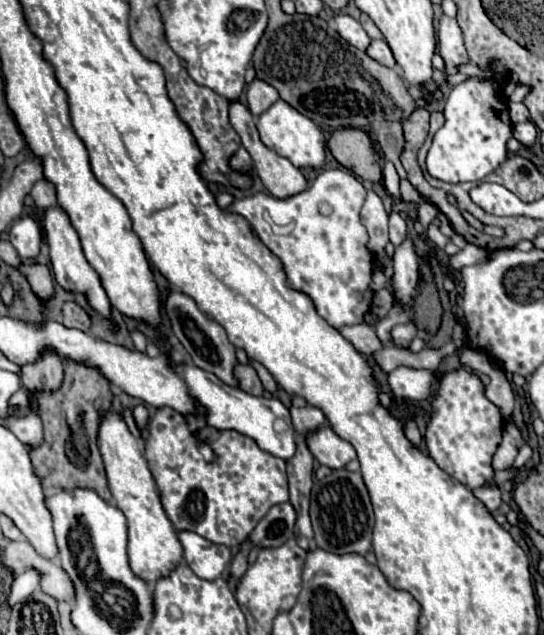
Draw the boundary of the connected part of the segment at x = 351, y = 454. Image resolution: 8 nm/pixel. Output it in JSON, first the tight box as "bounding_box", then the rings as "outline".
{"bounding_box":[309,424,357,468],"outline":[[[321,424],[313,434],[309,434],[309,450],[319,464],[329,468],[343,468],[357,456],[355,448],[347,440],[339,438],[329,424]]]}

